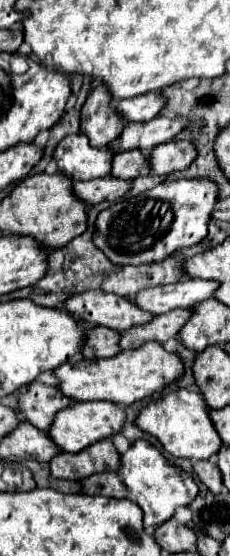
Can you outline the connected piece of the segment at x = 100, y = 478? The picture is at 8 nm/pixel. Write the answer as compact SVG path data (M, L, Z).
M135 441L123 455L121 455L121 467L117 471L105 471L95 473L81 481L85 495L105 495L115 499L129 499L137 503L143 511L143 525L155 527L165 523L173 517L175 509L181 505L189 505L197 495L197 485L191 475L175 469L167 463L163 453L153 447L149 441Z

